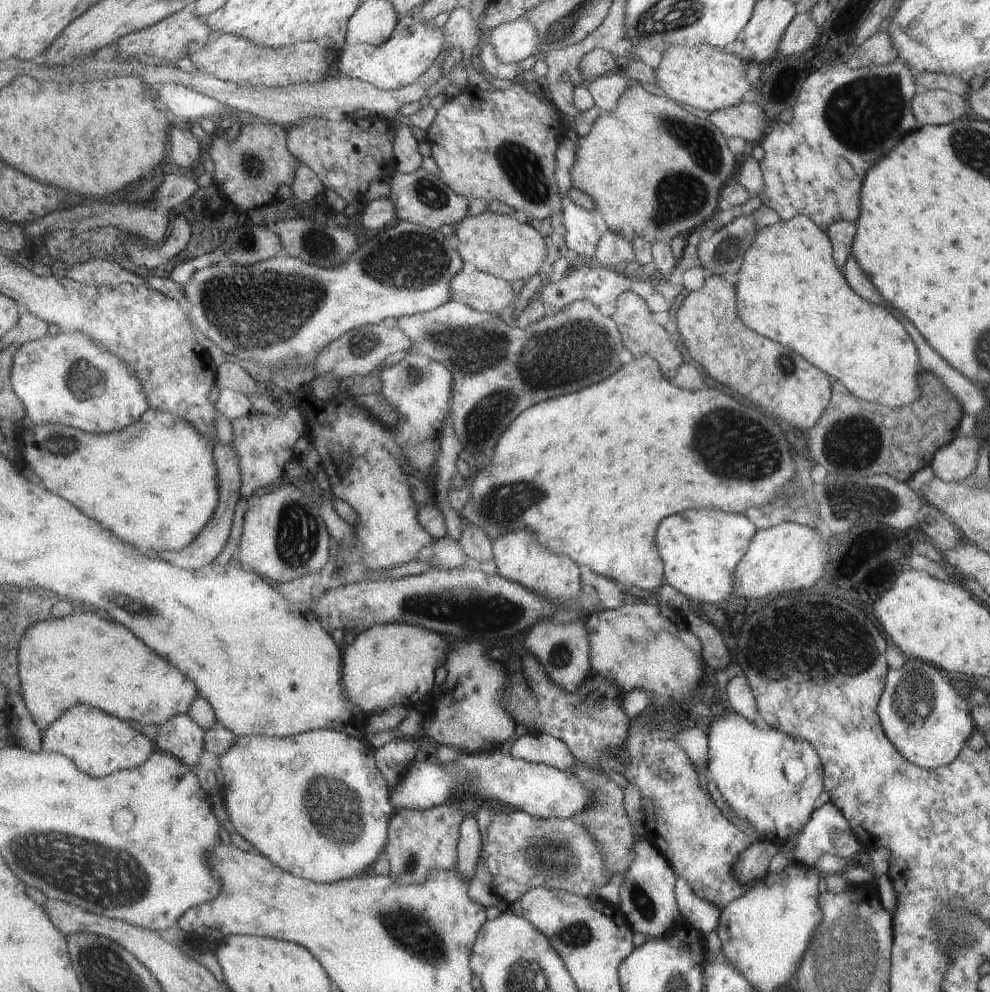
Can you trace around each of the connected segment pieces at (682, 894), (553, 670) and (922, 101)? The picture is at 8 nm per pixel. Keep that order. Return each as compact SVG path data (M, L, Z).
M678 876L677 880L676 900L686 922L693 924L701 933L715 932L719 922L720 909L697 898L697 894L691 890L687 880L681 876Z
M551 620L539 622L523 641L525 648L545 666L549 678L567 692L579 690L585 678L592 674L591 636L584 620L568 624L554 624Z
M918 89L911 102L913 117L923 125L947 125L968 115L965 100L945 90Z

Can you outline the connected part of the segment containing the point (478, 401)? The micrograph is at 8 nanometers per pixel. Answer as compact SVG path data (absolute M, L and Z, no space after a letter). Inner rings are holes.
M589 300L575 302L565 310L542 318L526 328L509 326L500 314L478 312L456 301L447 302L445 306L431 312L403 316L395 320L395 325L413 340L412 352L434 356L451 370L455 380L450 415L453 430L463 446L462 450L474 456L479 463L494 458L501 436L521 412L539 402L599 384L623 366L621 352L625 346L620 329L613 318L601 314L601 310Z

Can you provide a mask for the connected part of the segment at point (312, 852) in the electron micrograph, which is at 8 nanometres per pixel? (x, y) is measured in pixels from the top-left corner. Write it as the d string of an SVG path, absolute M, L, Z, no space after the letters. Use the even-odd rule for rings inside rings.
M313 731L289 738L237 736L235 742L231 752L219 757L219 766L225 774L227 812L241 836L287 872L319 884L331 884L371 871L388 846L388 828L397 809L392 805L388 780L377 766L375 749L366 740L345 732Z

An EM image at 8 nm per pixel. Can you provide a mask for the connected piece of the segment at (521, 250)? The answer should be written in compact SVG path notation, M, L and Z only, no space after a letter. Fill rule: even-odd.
M486 211L479 216L467 216L454 229L459 241L458 252L464 262L471 262L479 271L514 283L529 281L535 274L544 274L547 270L547 244L525 218Z

